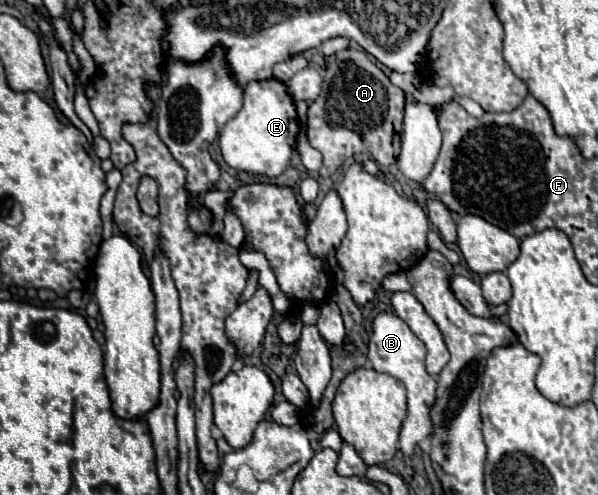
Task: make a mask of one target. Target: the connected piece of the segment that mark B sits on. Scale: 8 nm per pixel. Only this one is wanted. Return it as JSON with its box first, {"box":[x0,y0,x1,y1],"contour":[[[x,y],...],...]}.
{"box":[369,312,437,456],"contour":[[[383,312],[383,314],[375,316],[375,320],[373,320],[373,332],[371,332],[371,342],[369,342],[369,360],[377,372],[385,372],[385,374],[399,378],[407,388],[409,410],[407,410],[407,418],[401,426],[399,444],[401,444],[401,452],[405,456],[413,456],[417,444],[433,434],[431,408],[435,404],[437,382],[425,370],[425,344],[409,330],[409,326],[401,318],[397,318],[391,312]]]}

